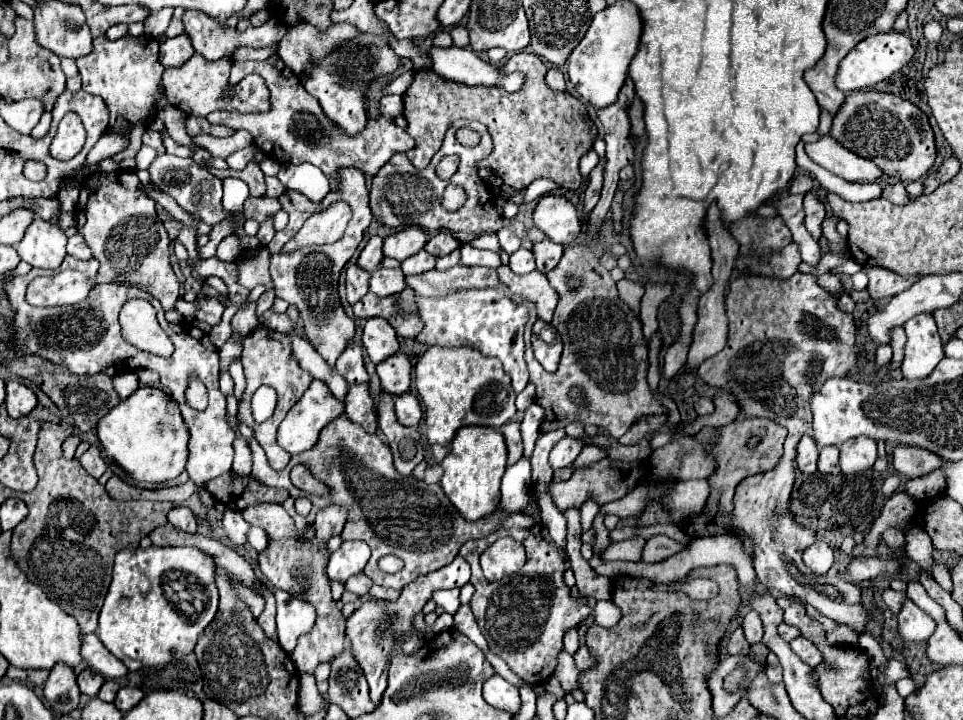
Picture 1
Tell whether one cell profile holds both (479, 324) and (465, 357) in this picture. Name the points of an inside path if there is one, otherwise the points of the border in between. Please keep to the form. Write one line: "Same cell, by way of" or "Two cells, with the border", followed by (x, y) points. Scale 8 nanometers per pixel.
Two cells, with the border (430, 346), (471, 346), (478, 349), (479, 353), (482, 353), (484, 356), (497, 358), (502, 363), (506, 374), (510, 376), (512, 388), (517, 395)

